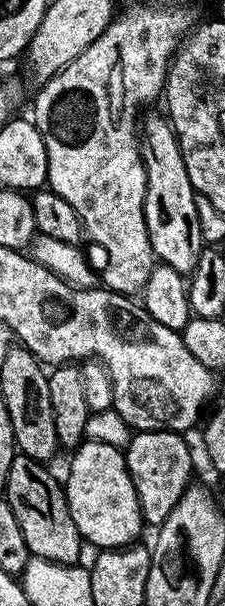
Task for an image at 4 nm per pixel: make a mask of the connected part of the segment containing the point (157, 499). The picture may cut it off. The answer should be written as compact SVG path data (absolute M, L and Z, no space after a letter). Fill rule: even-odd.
M148 429L138 431L130 438L129 445L125 446L126 466L132 475L132 483L136 487L136 495L140 499L142 508L142 519L147 526L157 527L172 515L172 507L180 503L184 491L190 488L192 478L190 472L194 469L194 457L190 454L190 445L186 442L187 438L181 433L170 433L166 429Z

